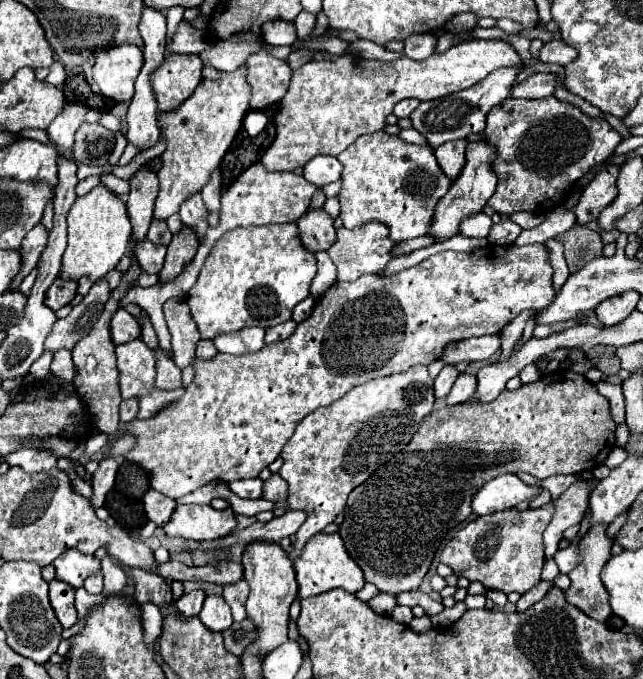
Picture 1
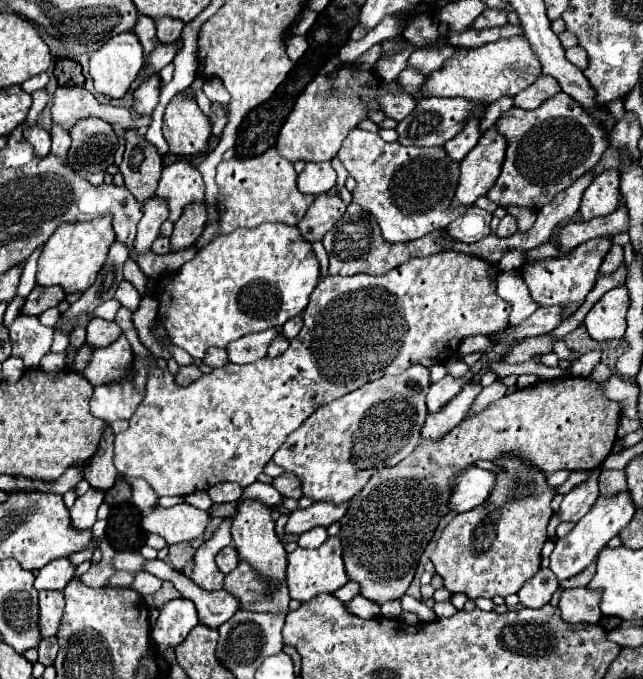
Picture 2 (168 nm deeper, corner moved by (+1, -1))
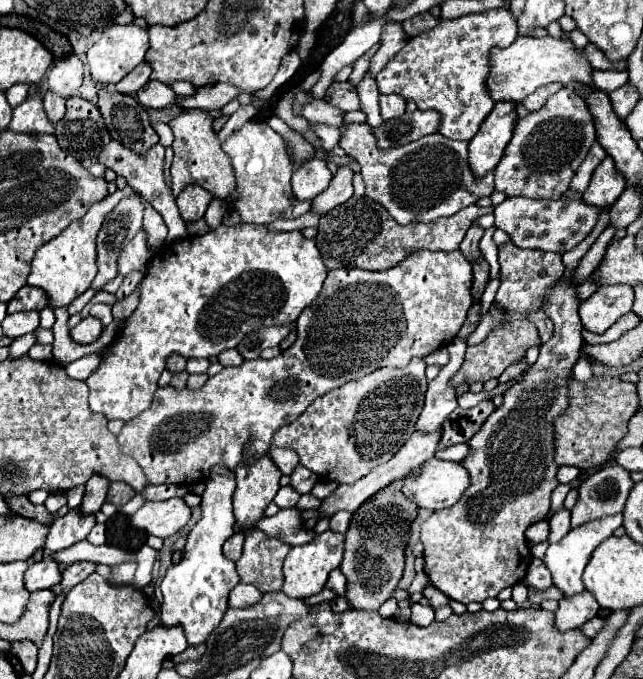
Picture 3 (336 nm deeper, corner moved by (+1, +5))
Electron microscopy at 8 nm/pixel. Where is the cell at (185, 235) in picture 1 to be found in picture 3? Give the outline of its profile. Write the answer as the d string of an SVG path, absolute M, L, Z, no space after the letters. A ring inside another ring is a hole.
M188 185L176 199L176 205L180 209L180 215L184 221L196 221L204 217L208 205L212 201L210 191L206 191L200 185Z

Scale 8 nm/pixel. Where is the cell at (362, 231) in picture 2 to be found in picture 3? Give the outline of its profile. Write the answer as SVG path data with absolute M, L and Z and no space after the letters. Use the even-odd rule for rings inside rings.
M352 195L346 203L334 207L330 213L326 213L318 223L318 235L316 245L322 253L322 259L328 269L352 269L360 267L366 271L386 271L396 267L400 261L410 257L412 253L418 253L422 249L428 251L456 251L462 243L468 227L472 221L476 221L480 215L490 213L492 207L484 209L478 205L464 207L452 217L442 217L432 223L408 223L398 225L390 213L376 203L370 197L356 197Z

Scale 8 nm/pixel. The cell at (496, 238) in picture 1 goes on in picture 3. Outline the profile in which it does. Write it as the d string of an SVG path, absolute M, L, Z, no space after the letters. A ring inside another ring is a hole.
M506 197L494 207L496 227L506 231L516 247L542 249L554 253L566 253L574 249L596 225L600 209L584 203L582 199L528 199L528 197Z

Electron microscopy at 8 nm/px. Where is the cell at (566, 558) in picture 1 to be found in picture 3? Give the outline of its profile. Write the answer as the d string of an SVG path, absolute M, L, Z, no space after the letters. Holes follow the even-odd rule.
M608 515L606 519L598 519L598 523L586 523L578 529L572 529L568 531L566 537L562 537L558 543L552 543L548 547L548 551L544 553L542 561L546 563L546 567L550 569L552 573L552 581L554 581L554 587L558 587L564 597L572 597L572 595L578 595L584 591L584 583L582 583L582 571L586 567L586 563L590 561L590 555L592 551L606 539L610 537L618 527L622 525L622 515Z

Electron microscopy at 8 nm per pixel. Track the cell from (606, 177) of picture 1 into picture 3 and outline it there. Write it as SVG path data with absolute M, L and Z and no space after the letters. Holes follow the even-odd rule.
M604 157L602 163L594 169L592 179L588 189L584 191L584 201L596 207L608 207L612 205L618 195L622 195L622 191L626 189L626 181L622 175L618 175L614 161L610 157Z

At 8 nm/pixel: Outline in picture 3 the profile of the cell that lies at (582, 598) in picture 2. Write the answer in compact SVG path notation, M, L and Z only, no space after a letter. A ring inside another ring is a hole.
M584 591L582 595L574 595L574 599L560 599L560 607L554 613L554 625L558 631L578 629L598 613L596 599Z

